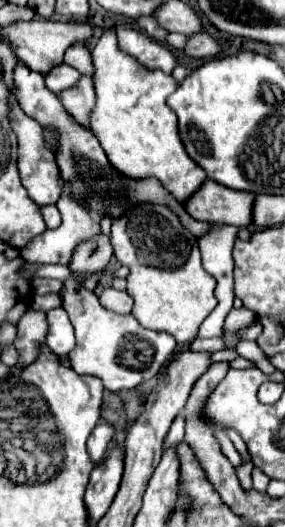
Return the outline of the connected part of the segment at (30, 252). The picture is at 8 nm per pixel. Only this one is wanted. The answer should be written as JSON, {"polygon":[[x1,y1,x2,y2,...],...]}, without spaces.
{"polygon":[[70,184,64,186,64,192,62,192,56,206,62,214,62,224,56,230,46,230,44,234,36,236,32,240,32,244,26,250,22,250,22,258,30,260,30,262,40,262,40,264,64,264,66,266,72,256,72,248,80,240,88,240,88,238,96,236,96,232,100,232,100,224,90,216,90,212,84,208,84,204,74,198]]}

